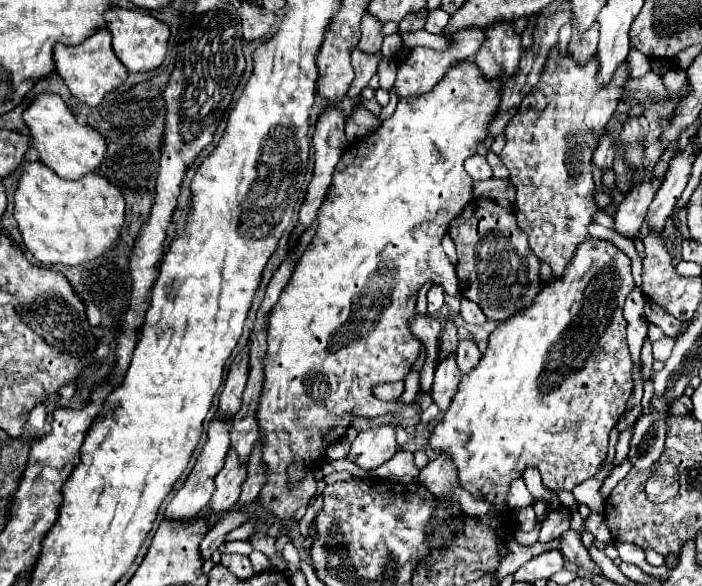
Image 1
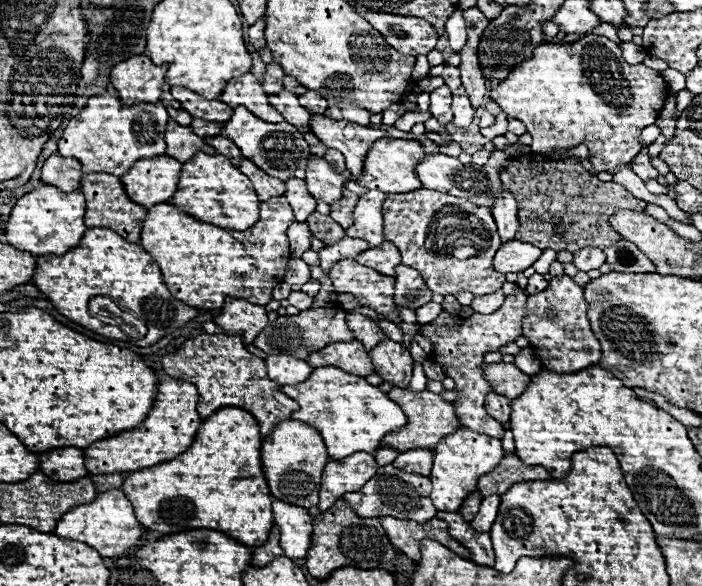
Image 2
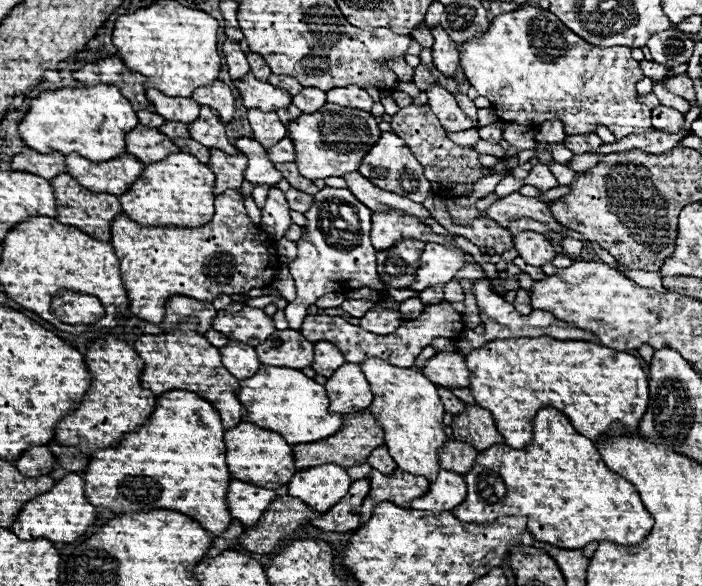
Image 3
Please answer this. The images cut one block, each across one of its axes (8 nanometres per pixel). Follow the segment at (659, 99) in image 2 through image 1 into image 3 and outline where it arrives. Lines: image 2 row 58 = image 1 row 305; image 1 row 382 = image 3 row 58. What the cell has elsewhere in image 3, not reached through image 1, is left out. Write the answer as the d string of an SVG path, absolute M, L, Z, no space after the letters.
M524 4L524 8L494 16L490 28L478 38L470 38L460 46L460 66L470 86L492 102L498 118L504 122L518 122L538 126L546 120L560 118L566 134L590 134L598 124L610 128L616 140L630 134L654 132L648 118L648 106L636 102L636 82L644 78L640 64L630 56L628 48L596 48L572 34L552 12L540 6Z

